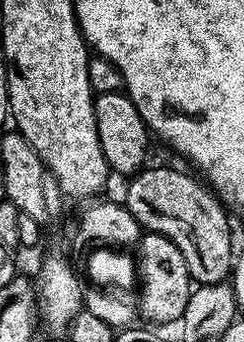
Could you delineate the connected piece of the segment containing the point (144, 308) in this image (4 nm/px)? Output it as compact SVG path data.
M144 234L137 244L137 290L139 292L138 314L151 323L171 323L182 320L185 305L193 290L193 280L181 257L181 249L164 235Z

